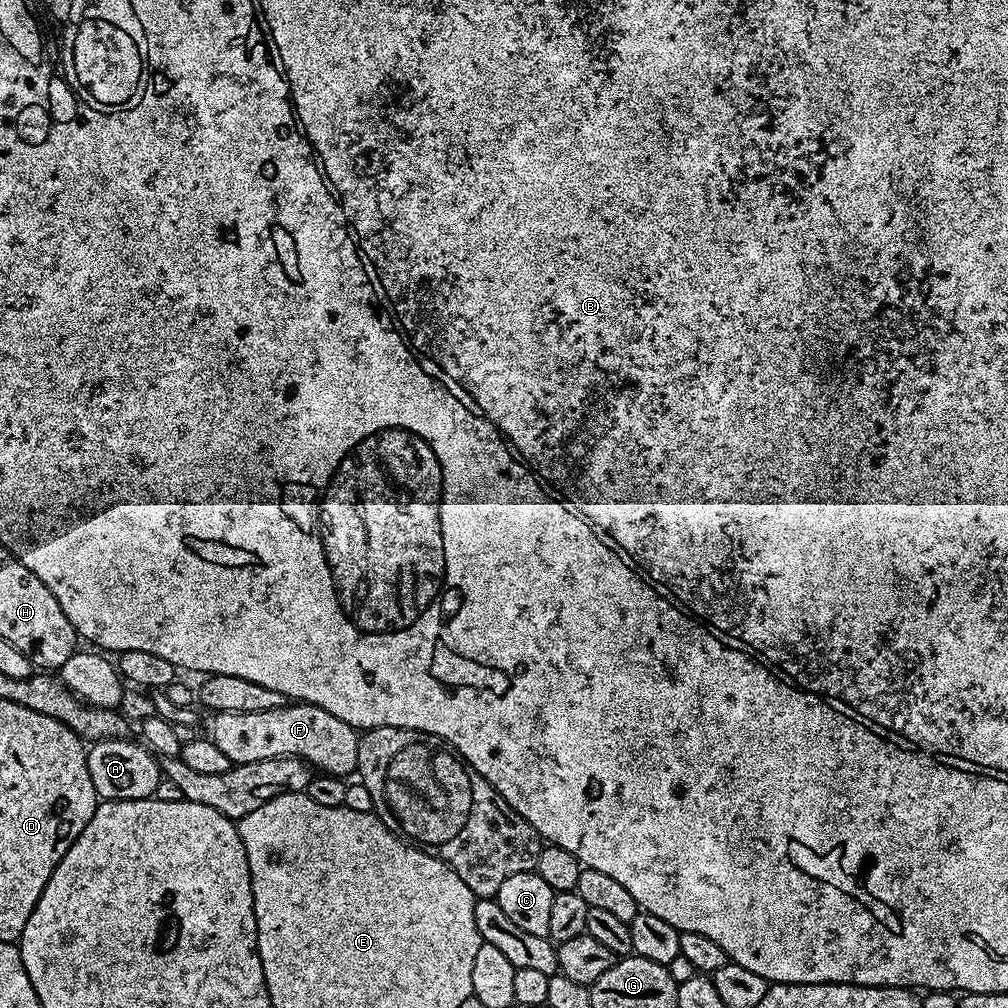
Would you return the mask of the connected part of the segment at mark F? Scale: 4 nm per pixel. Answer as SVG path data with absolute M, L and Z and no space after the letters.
M290 702L285 708L274 710L258 710L257 712L218 712L211 717L212 732L210 738L226 758L232 760L233 765L246 762L258 762L262 758L278 758L279 756L296 756L299 760L307 760L313 769L329 776L348 778L356 772L358 762L358 742L360 736L357 729L351 728L342 718L334 718L317 704Z

